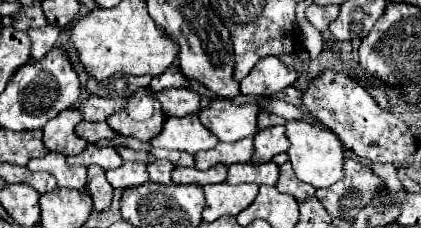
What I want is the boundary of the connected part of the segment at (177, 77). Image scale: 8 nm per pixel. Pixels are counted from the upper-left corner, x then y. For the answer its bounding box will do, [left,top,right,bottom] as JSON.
[149,65,187,91]

